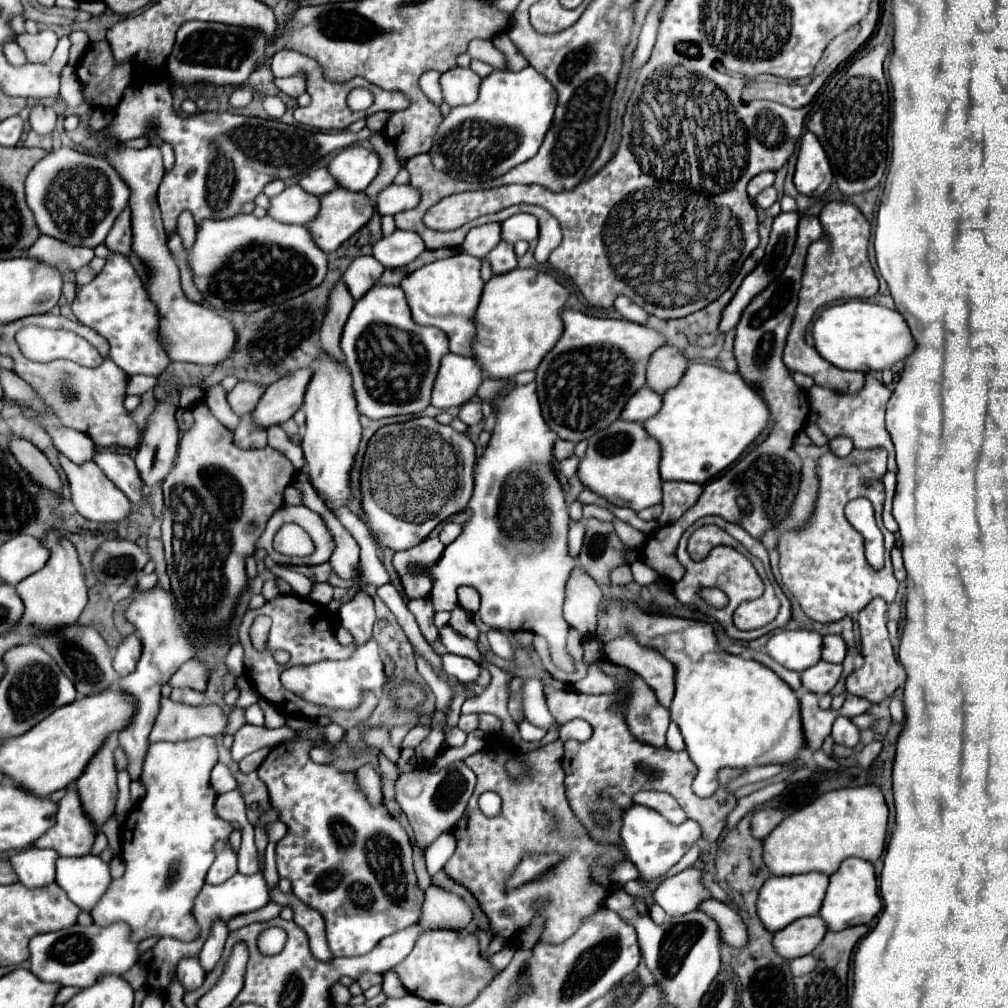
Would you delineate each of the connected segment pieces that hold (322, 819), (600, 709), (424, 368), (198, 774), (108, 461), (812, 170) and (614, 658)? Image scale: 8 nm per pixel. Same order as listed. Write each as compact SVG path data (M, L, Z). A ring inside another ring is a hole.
M316 729L300 731L296 741L274 747L258 767L258 777L270 791L272 807L280 809L280 821L288 825L288 833L276 845L276 865L280 877L288 877L292 881L294 895L308 907L320 911L324 917L332 955L360 957L370 953L380 943L380 939L420 921L424 891L418 887L412 867L412 843L408 841L402 825L396 821L396 817L388 815L386 807L370 807L366 803L352 773L340 773L330 765L312 763L308 757L312 739L322 741ZM366 847L376 847L374 869L368 861Z
M549 687L544 689L548 710L554 717L555 721L566 721L566 719L586 719L594 733L588 741L566 741L564 743L564 757L562 757L562 769L566 773L564 785L566 785L566 797L570 803L570 809L574 811L574 815L582 821L582 825L586 825L586 831L590 833L590 837L594 837L594 841L622 841L620 839L620 827L622 827L622 813L626 809L630 809L630 805L634 803L632 797L642 791L642 789L658 789L658 791L666 791L670 795L674 795L674 799L678 801L678 805L684 809L686 817L692 821L698 821L700 829L702 829L702 839L708 843L716 843L722 829L726 827L726 819L730 815L730 811L736 807L736 799L732 793L728 793L724 787L726 783L736 777L738 773L742 773L740 769L720 769L718 771L718 791L708 797L708 799L700 799L698 795L694 795L692 791L692 781L696 777L696 765L690 761L686 751L670 751L666 747L662 749L654 749L650 745L644 745L640 741L636 741L626 723L624 723L624 713L617 706L621 696L616 693L590 695L573 690L554 690ZM610 695L616 695L616 699L610 705ZM596 797L608 797L610 801L598 801ZM594 809L608 809L612 813L612 827L610 829L596 829L594 831L594 823L590 819L590 811Z
M376 283L364 297L354 303L354 309L344 325L342 353L354 377L358 411L368 419L384 419L392 415L418 415L430 405L430 391L436 379L440 359L448 353L448 337L436 327L420 327L412 321L404 291L396 285Z
M196 737L194 741L154 743L148 747L140 781L146 787L146 795L132 807L122 823L122 861L126 873L112 881L106 895L90 911L96 925L110 925L112 921L126 921L132 927L134 941L142 941L150 935L176 937L192 941L198 935L198 925L192 917L192 907L198 891L202 889L206 871L214 861L214 843L228 839L234 829L232 823L222 821L214 811L216 791L210 787L210 771L218 763L216 747L210 737Z
M96 451L94 463L134 505L140 505L144 501L142 491L146 485L130 455L120 455L114 451Z
M804 133L798 151L798 163L794 171L794 185L800 193L810 197L820 197L832 181L832 169L828 167L828 157L814 137L814 133Z
M624 633L606 643L604 653L612 663L638 673L654 689L658 701L664 707L670 707L676 689L676 669L656 649L646 649L644 645L638 645L630 633Z

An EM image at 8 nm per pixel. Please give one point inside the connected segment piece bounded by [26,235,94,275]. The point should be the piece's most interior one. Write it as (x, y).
(57, 254)

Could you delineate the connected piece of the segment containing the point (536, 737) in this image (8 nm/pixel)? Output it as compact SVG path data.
M522 721L520 723L520 735L522 735L524 741L540 741L546 735L546 731L542 727L530 725L528 721Z

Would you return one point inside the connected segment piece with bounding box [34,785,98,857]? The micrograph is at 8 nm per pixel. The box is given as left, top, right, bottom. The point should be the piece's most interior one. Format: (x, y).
(73, 834)

